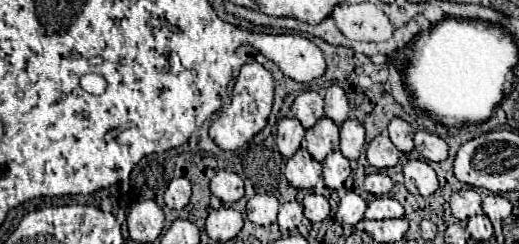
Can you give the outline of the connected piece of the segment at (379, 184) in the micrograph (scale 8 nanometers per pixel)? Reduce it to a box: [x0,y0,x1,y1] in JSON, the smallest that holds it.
[365,172,393,196]

